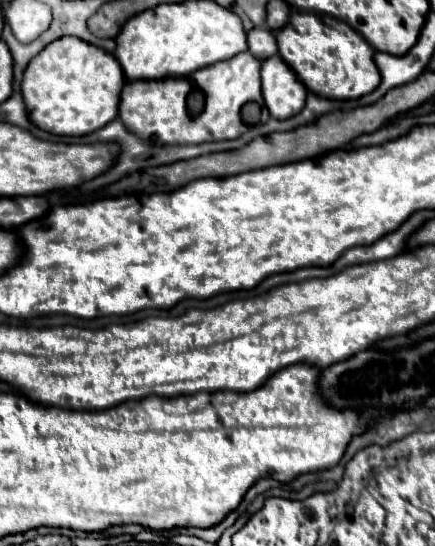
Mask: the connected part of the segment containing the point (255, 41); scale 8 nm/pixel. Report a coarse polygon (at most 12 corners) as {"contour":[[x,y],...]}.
{"contour":[[253,27],[247,45],[261,61],[277,55],[275,31]]}

